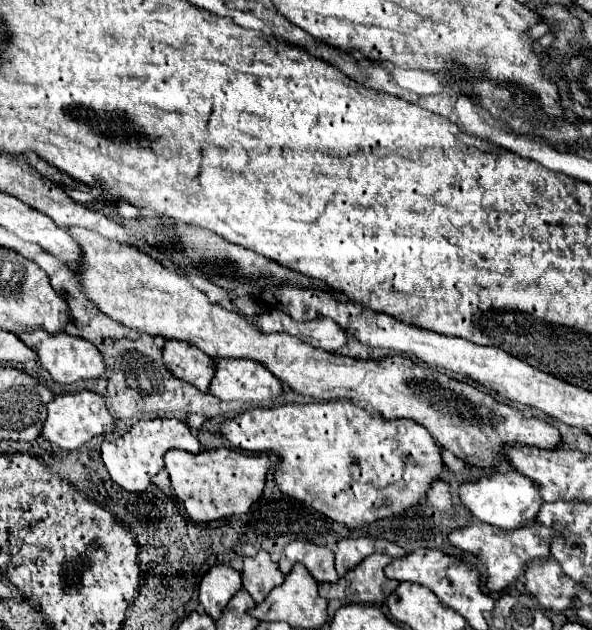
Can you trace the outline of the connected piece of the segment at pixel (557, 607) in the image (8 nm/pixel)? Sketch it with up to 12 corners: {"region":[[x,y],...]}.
{"region":[[554,557],[534,559],[526,589],[552,611],[572,607],[576,583]]}

